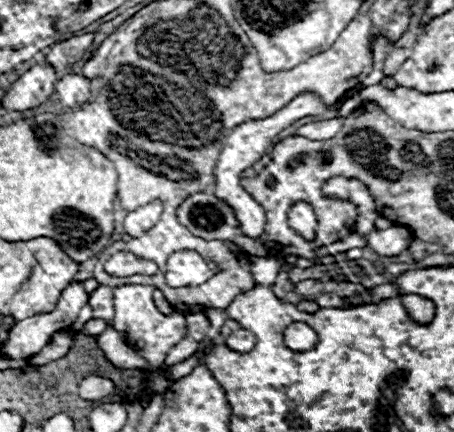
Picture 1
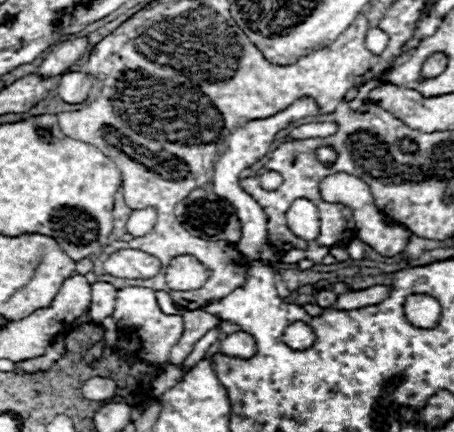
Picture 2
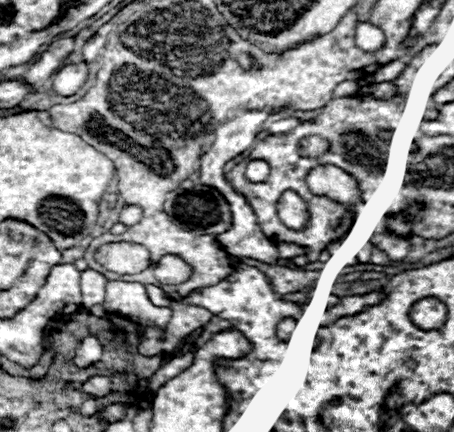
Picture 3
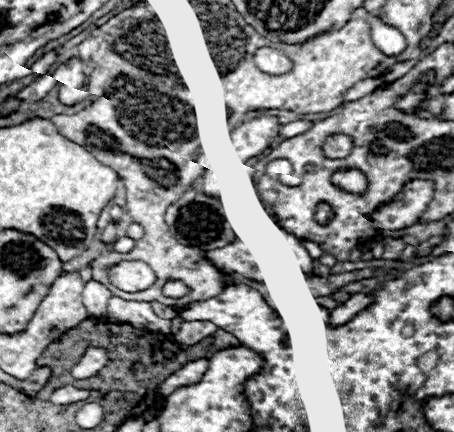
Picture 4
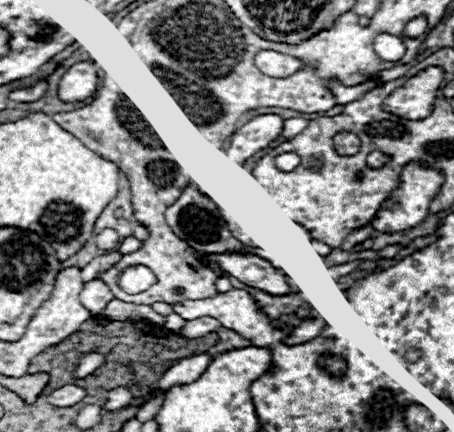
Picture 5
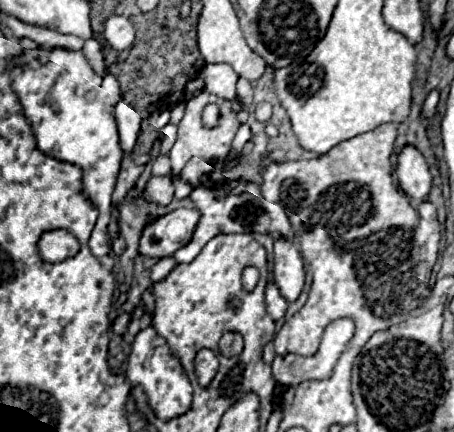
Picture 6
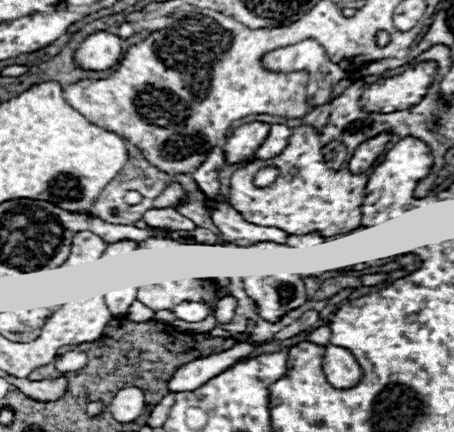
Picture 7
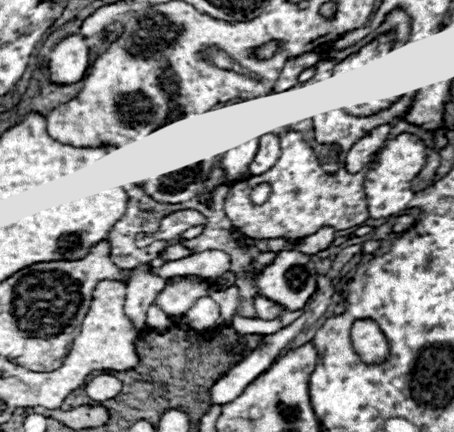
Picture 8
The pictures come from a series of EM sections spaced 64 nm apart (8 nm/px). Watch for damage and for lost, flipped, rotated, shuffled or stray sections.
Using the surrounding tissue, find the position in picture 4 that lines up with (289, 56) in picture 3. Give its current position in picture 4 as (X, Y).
(306, 53)

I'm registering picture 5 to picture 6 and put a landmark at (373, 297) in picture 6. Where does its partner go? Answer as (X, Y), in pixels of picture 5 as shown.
(231, 52)

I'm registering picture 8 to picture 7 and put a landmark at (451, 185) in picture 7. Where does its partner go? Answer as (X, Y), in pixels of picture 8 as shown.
(452, 171)

